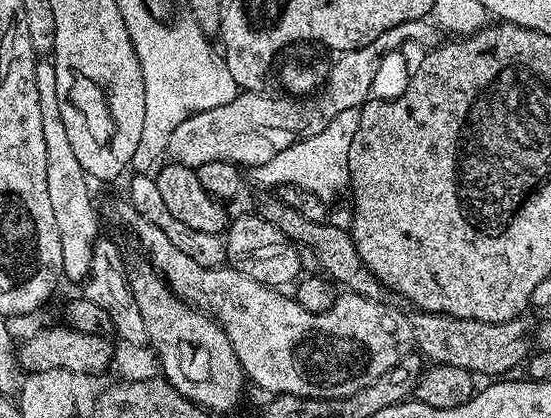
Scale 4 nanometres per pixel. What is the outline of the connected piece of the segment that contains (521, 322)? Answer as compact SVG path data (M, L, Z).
M414 311L411 316L413 342L426 361L447 366L459 366L478 377L501 378L512 368L526 363L531 352L531 324L525 318L499 322L479 322L471 318L455 318L434 312Z

